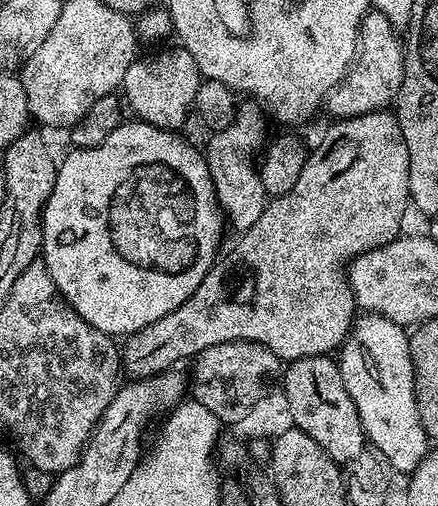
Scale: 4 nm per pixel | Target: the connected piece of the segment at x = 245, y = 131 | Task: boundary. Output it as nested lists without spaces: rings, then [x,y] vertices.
[[[247,99],[244,102],[244,105],[242,102],[236,108],[235,118],[233,123],[229,123],[229,127],[210,134],[211,138],[207,141],[207,149],[205,148],[209,175],[215,184],[219,208],[223,211],[226,224],[230,228],[232,225],[236,229],[236,234],[239,235],[242,235],[249,227],[253,227],[257,219],[261,219],[261,211],[265,211],[269,200],[257,168],[257,154],[268,140],[268,118],[259,117],[261,109],[254,100]]]

